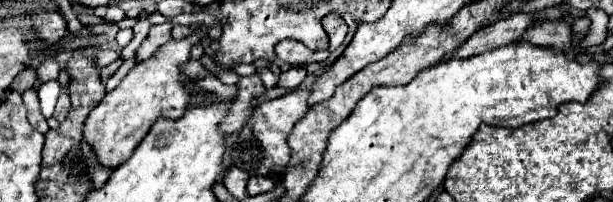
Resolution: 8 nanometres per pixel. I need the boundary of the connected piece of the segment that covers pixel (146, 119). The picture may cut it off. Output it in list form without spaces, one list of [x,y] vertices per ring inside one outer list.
[[[202,27],[200,33],[190,33],[190,37],[186,39],[170,39],[150,59],[138,63],[122,79],[122,83],[114,91],[106,93],[102,103],[90,111],[84,125],[84,141],[94,149],[102,167],[116,169],[118,165],[122,165],[158,119],[178,119],[184,115],[190,101],[190,93],[184,83],[178,81],[178,65],[190,59],[192,45],[196,45],[204,35],[206,27]]]

